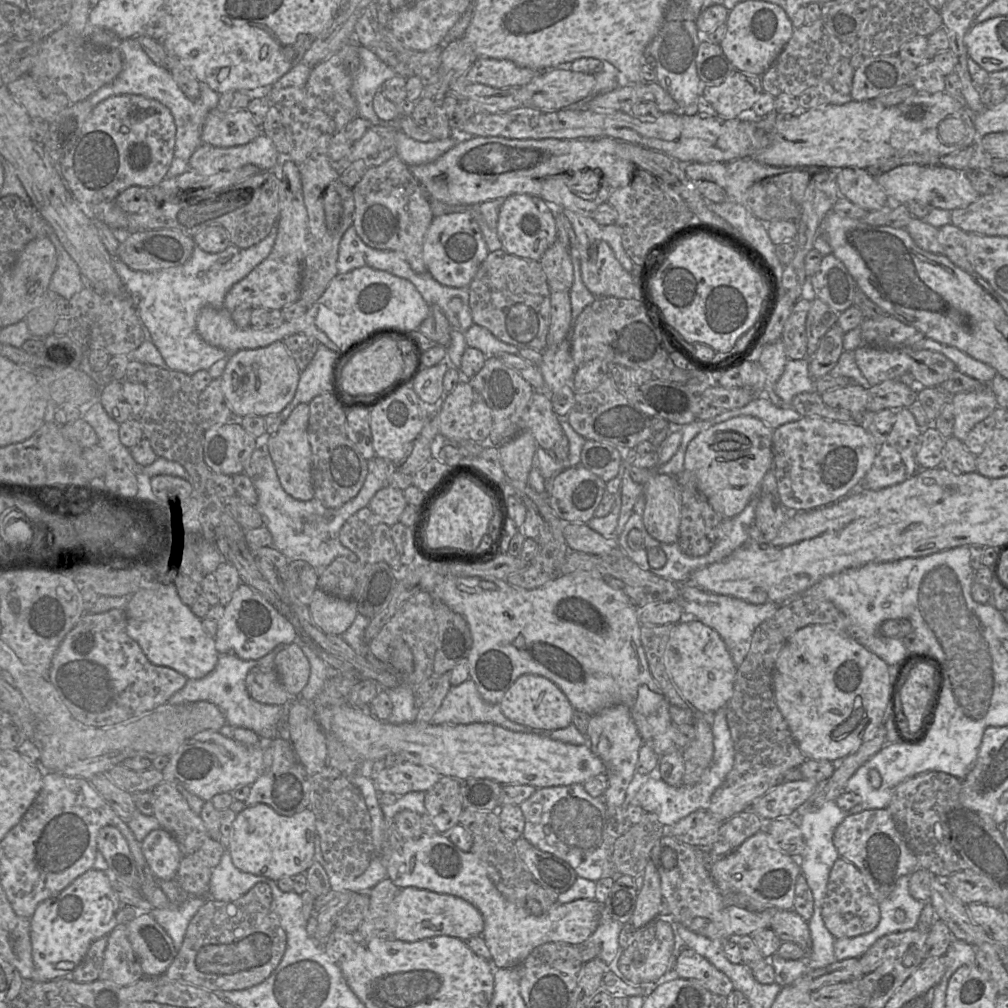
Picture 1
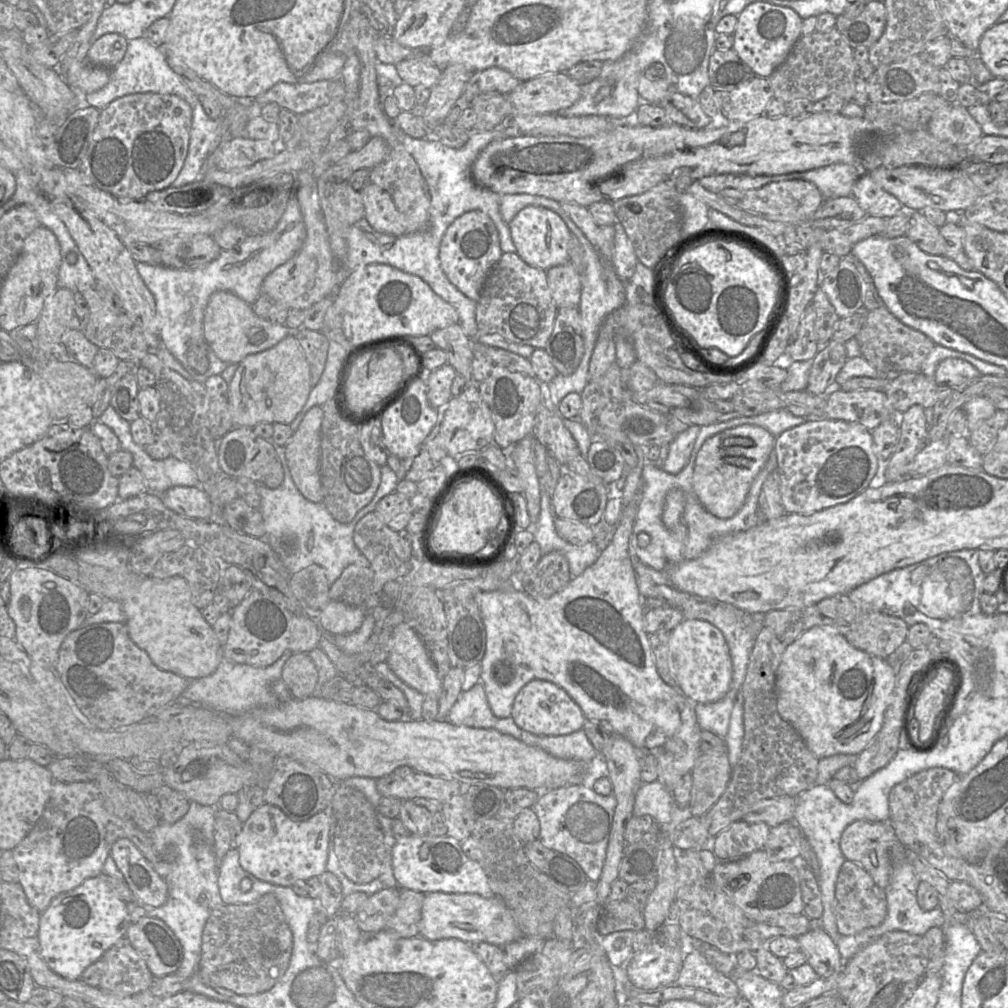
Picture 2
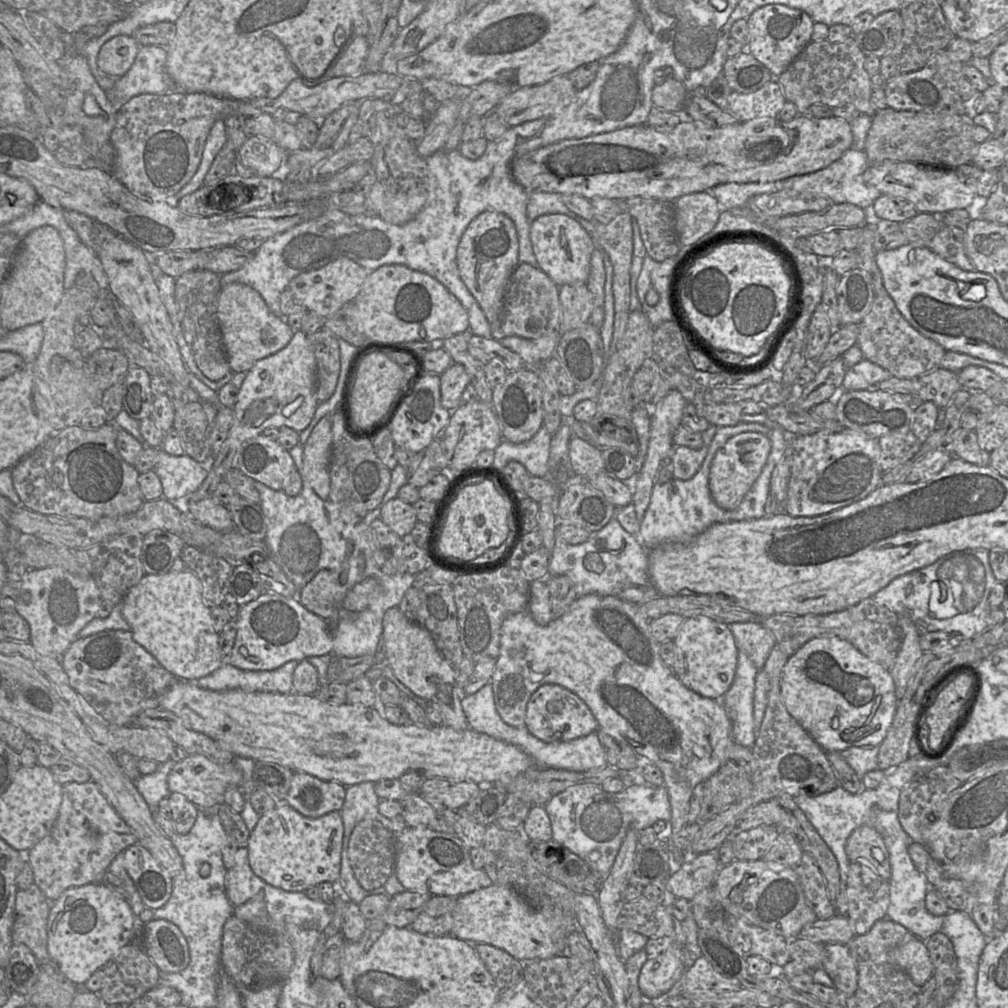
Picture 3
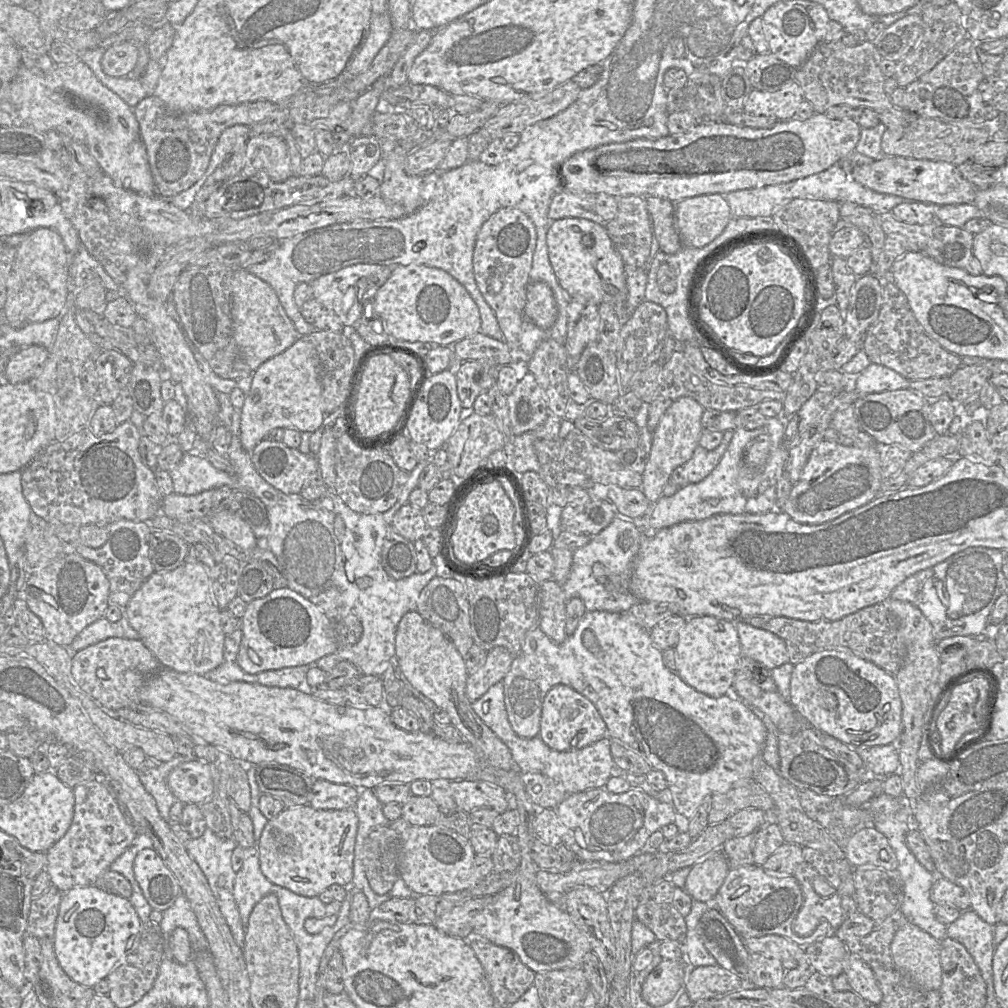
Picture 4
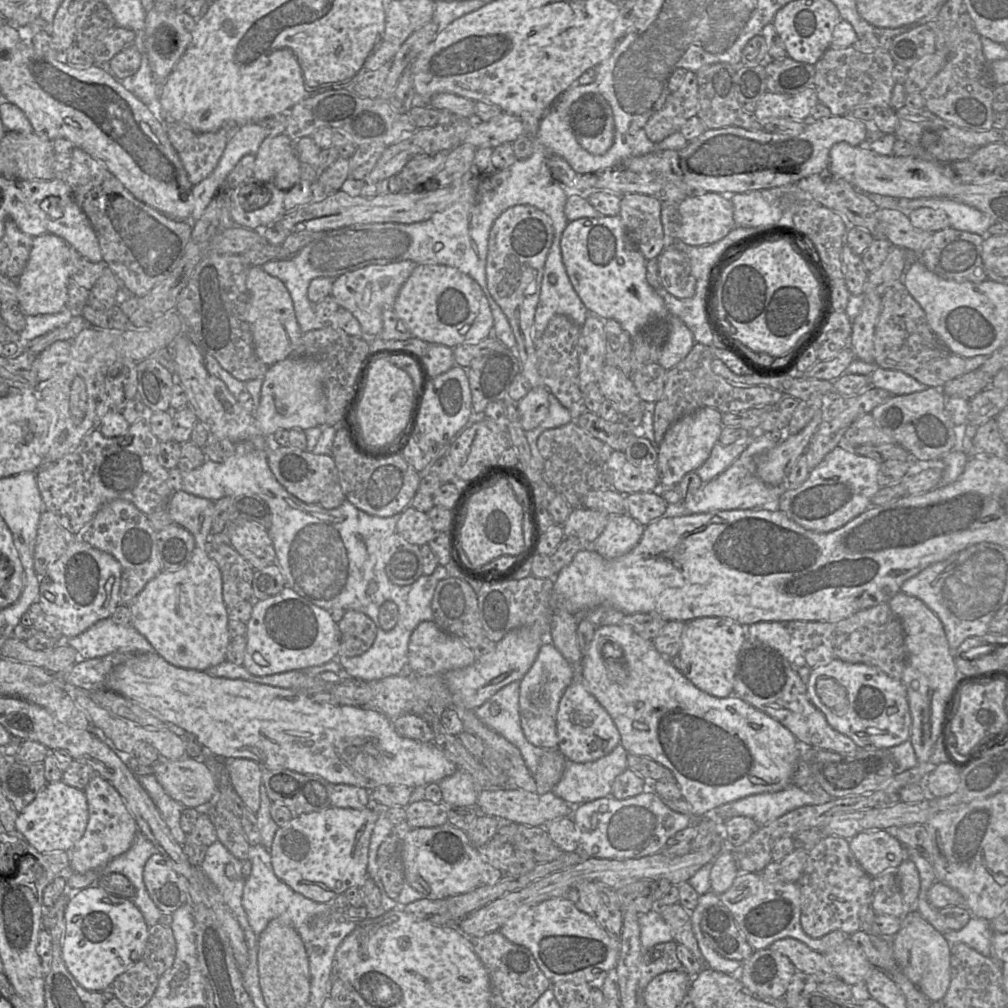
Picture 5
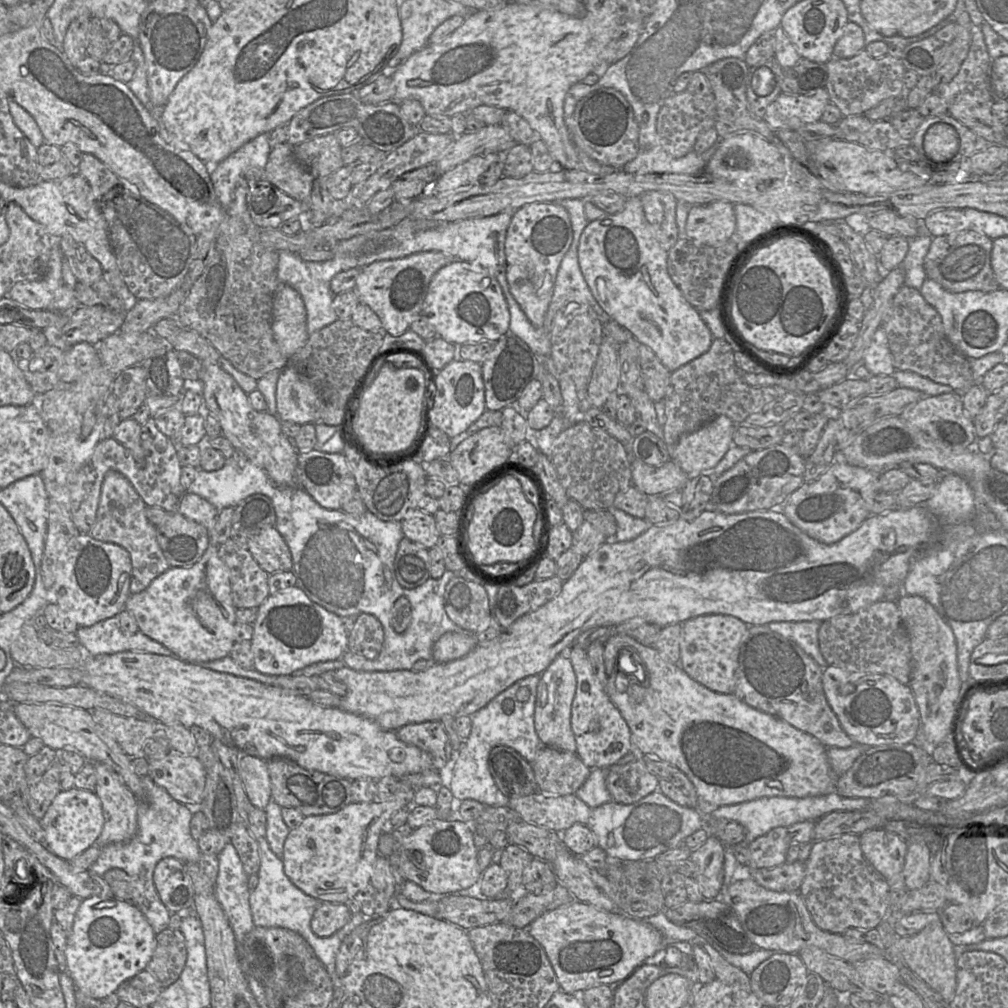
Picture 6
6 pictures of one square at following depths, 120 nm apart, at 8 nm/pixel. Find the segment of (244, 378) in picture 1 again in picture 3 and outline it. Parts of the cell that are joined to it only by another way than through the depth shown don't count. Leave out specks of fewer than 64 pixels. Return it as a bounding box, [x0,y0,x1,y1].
[170,330,319,513]

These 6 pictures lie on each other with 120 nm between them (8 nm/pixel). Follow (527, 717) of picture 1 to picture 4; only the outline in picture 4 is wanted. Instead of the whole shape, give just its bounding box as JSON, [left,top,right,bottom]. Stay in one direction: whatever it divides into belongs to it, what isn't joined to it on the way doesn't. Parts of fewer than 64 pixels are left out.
[539,686,607,752]

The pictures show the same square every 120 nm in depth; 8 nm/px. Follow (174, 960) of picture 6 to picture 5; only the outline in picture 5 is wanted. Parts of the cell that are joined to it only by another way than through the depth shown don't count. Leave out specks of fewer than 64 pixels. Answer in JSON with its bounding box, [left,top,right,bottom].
[142,923,176,976]

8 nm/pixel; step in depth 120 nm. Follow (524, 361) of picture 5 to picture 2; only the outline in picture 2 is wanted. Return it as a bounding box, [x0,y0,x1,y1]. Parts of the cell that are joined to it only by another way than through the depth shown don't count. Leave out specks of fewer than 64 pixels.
[439,210,502,301]

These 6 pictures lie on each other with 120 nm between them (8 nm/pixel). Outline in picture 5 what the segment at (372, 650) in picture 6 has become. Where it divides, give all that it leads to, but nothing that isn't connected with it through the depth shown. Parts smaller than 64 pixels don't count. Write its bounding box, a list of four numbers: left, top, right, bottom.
[337,611,377,656]

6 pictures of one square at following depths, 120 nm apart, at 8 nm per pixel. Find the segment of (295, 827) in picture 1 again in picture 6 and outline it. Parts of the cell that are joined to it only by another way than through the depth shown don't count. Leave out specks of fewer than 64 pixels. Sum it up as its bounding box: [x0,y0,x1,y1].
[282,789,417,903]

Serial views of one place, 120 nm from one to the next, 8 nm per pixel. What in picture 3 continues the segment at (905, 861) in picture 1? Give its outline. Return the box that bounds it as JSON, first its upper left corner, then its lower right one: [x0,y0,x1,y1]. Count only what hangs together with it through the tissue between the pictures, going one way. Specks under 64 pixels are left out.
[845,825,892,879]

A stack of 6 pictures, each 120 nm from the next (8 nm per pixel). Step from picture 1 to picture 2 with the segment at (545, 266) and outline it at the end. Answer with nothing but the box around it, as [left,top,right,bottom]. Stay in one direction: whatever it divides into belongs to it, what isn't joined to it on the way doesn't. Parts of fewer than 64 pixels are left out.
[546,262,581,308]

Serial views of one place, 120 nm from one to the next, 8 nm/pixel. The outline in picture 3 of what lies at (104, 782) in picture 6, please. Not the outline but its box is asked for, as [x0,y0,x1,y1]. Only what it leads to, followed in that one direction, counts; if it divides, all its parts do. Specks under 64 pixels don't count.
[27,780,137,903]

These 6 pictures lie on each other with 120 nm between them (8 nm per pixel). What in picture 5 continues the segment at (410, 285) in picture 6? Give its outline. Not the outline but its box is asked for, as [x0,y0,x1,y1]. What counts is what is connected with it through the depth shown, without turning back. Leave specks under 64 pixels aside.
[330,260,417,340]

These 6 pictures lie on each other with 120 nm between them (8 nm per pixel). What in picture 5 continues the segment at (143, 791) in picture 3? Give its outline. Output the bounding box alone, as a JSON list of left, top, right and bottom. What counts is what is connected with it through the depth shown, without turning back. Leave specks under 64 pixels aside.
[138,773,187,845]

